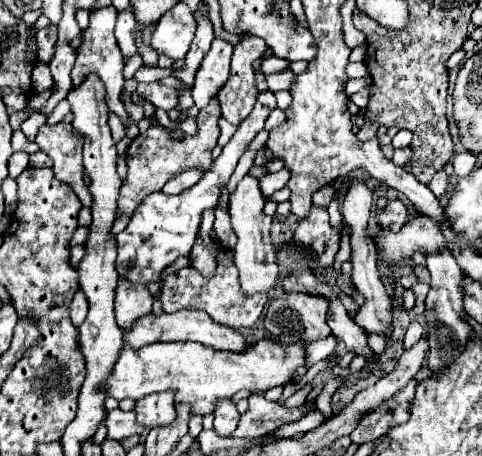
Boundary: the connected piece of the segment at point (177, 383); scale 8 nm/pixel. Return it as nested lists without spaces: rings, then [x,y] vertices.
[[[263,337],[239,353],[217,351],[193,341],[153,343],[139,351],[125,345],[113,377],[105,381],[105,387],[117,401],[127,397],[139,401],[151,393],[173,389],[177,393],[177,403],[189,403],[193,415],[207,415],[213,413],[217,401],[233,399],[235,393],[265,393],[277,385],[287,385],[297,375],[297,369],[307,365],[305,357],[305,345],[283,345],[273,337]]]

